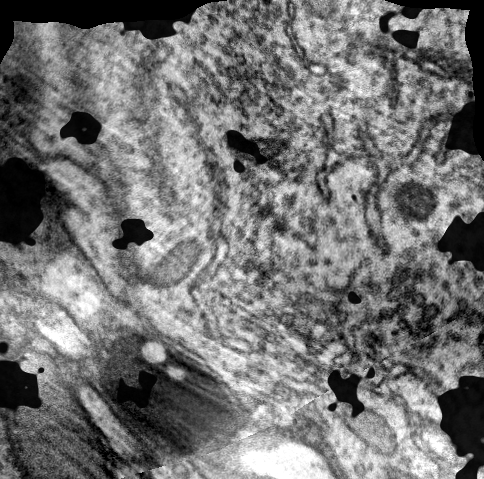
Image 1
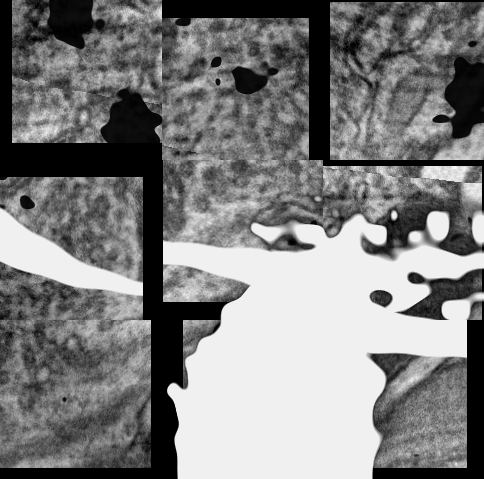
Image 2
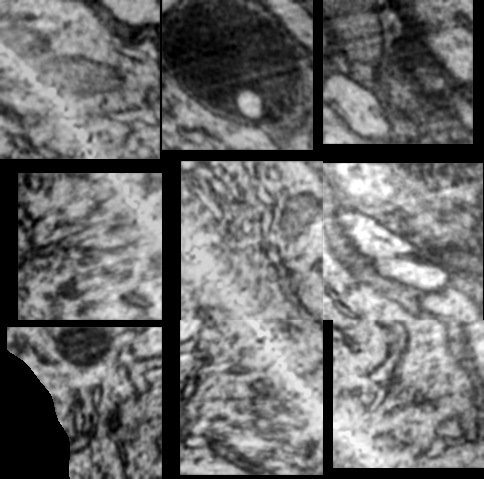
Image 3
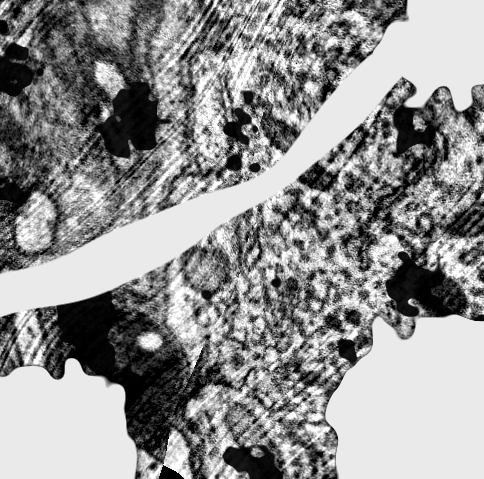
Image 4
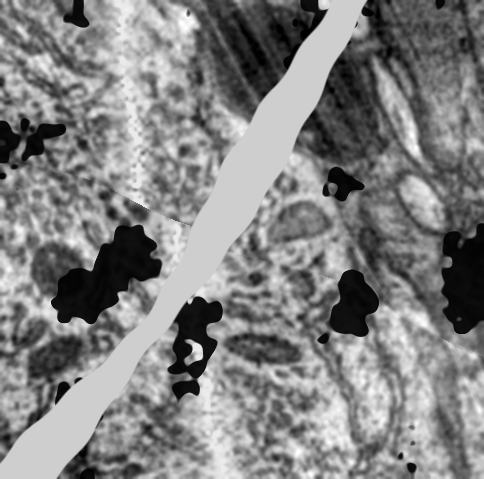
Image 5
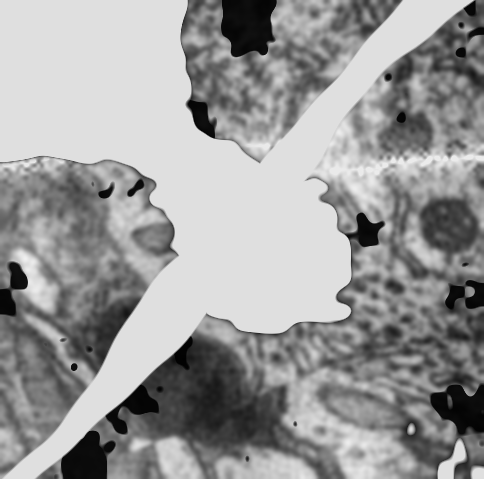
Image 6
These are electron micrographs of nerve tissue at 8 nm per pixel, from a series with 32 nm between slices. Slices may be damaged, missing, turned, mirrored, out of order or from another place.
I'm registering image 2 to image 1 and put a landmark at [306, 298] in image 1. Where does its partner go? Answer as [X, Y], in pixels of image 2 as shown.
[248, 131]

